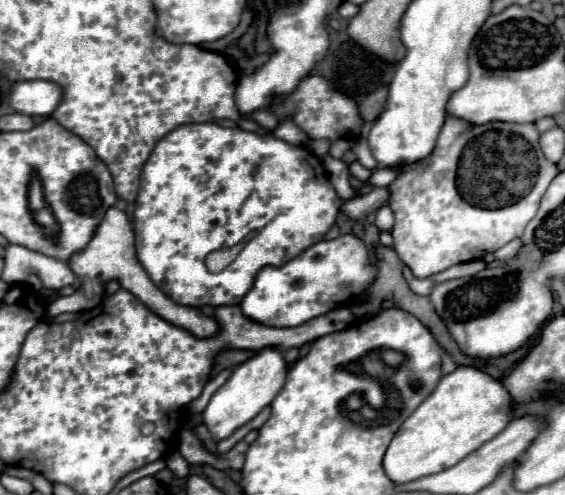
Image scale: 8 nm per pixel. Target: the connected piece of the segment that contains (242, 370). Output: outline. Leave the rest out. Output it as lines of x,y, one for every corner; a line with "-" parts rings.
265,347
255,353
255,357
233,369
233,375
227,383
211,397
209,405
203,411
203,423
215,435
215,439
229,437
237,427
249,423
263,407
267,407
275,395
283,389
289,363
283,359
283,353
275,347

